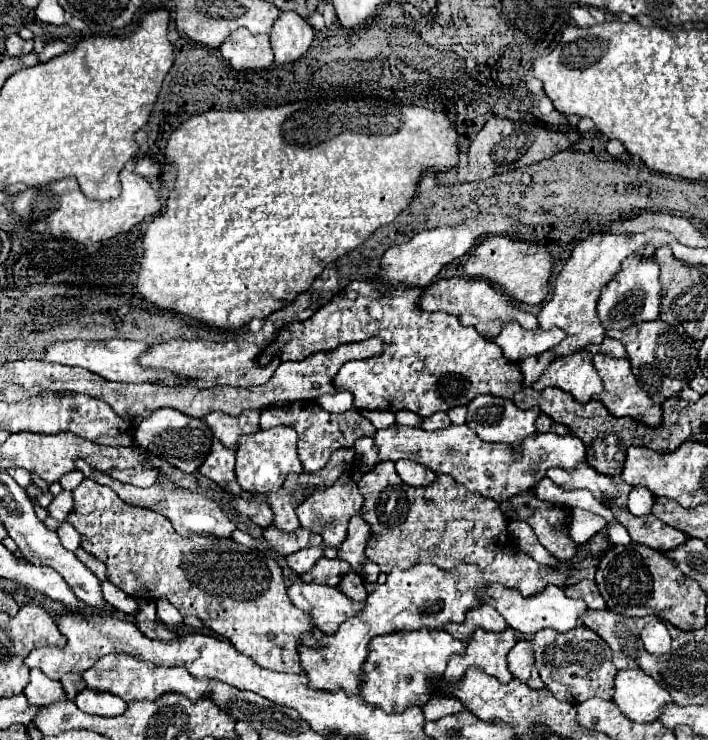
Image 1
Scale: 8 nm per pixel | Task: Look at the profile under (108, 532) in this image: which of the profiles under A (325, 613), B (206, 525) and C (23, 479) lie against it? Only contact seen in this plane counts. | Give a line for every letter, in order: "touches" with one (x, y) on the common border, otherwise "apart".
A: touches (300, 609)
B: touches (154, 511)
C: apart

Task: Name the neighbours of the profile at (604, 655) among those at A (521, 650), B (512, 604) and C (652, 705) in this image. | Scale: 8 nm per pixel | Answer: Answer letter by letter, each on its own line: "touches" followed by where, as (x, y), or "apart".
A: touches (536, 665)
B: touches (555, 630)
C: touches (614, 685)

